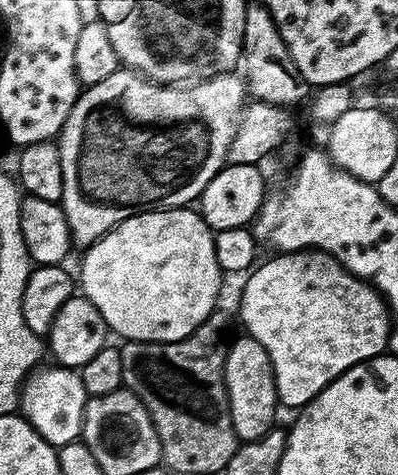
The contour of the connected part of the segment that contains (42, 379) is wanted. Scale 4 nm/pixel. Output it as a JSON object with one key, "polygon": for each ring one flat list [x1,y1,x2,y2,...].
{"polygon":[[51,363,48,369,36,368,27,374,19,395,21,416,53,446,80,440,83,434,84,409,87,406,87,392,79,373,64,369,58,363]]}

